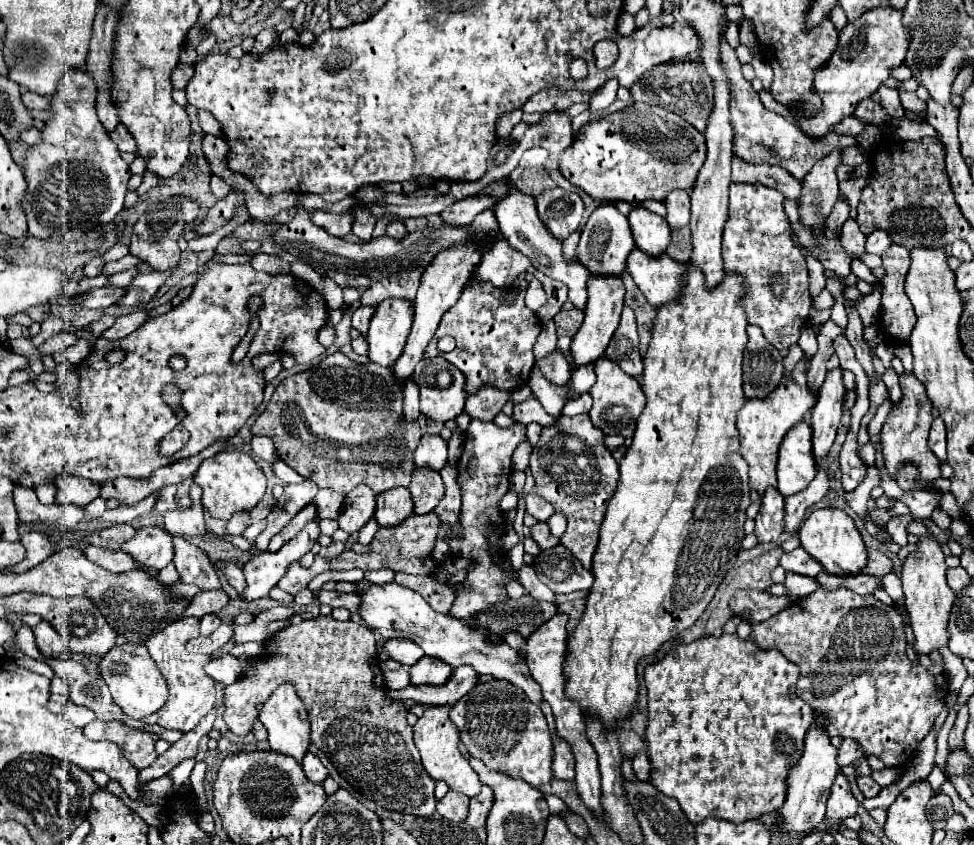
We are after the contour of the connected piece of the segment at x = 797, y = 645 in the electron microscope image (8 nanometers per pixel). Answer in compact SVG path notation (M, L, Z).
M820 588L796 600L770 620L752 624L750 640L762 650L780 650L788 660L800 666L796 692L818 716L826 718L824 730L828 736L856 740L866 756L878 756L888 768L900 768L914 756L944 706L944 692L948 690L944 664L932 662L928 668L914 666L906 656L906 634L900 614L872 594L860 596L848 588Z

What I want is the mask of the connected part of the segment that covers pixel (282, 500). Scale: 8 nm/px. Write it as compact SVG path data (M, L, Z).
M304 480L300 484L284 486L284 494L270 508L270 514L266 518L266 522L268 522L266 530L256 538L256 548L266 550L270 538L274 534L278 534L306 504L310 504L314 500L316 492L318 492L318 486L310 480Z

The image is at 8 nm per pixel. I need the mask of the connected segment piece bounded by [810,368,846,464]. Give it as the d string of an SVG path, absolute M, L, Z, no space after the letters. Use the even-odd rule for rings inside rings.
M842 368L830 370L822 388L820 388L820 396L818 402L812 410L812 452L814 452L814 460L816 464L820 464L828 452L830 446L834 442L836 436L836 428L840 424L840 416L842 416L842 406L844 406L844 384L842 384Z

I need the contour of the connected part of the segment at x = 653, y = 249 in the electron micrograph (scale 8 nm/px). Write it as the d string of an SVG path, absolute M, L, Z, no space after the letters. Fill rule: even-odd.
M638 204L628 214L628 220L632 220L630 228L632 228L632 236L638 250L652 256L666 252L670 244L670 226L666 224L664 218L660 218L658 214Z

